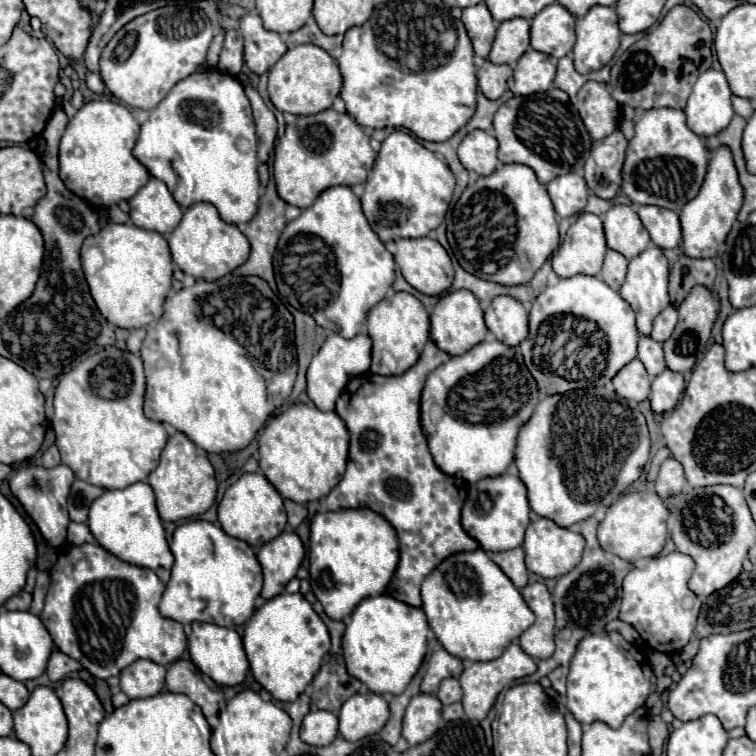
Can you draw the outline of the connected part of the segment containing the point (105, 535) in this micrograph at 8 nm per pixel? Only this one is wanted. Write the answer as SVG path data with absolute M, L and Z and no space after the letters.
M133 483L125 489L105 491L91 505L89 529L101 547L109 549L123 561L129 561L133 565L145 565L149 569L171 569L173 565L173 555L165 539L163 521L159 519L155 507L155 495L147 483Z

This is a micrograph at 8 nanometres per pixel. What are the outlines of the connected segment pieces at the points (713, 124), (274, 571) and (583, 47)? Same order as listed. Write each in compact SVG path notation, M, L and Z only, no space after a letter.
M707 69L697 79L685 107L687 125L697 135L711 137L729 125L733 117L731 93L723 71Z
M283 531L279 537L273 541L265 543L259 553L257 553L261 567L263 567L263 591L261 597L271 599L279 593L283 593L285 585L295 577L303 557L305 557L305 547L297 533L293 531Z
M591 7L585 17L577 19L575 33L577 43L573 47L573 61L575 69L583 75L607 65L619 49L621 31L613 7Z

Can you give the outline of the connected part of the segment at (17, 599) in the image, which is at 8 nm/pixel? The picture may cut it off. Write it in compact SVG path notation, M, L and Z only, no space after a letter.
M21 591L19 595L11 597L11 599L5 603L5 607L7 607L9 611L29 611L31 599L33 599L33 595L31 595L31 593L27 593L27 591Z

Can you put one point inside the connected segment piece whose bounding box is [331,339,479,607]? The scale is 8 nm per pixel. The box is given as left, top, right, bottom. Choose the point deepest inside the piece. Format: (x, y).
(388, 454)

